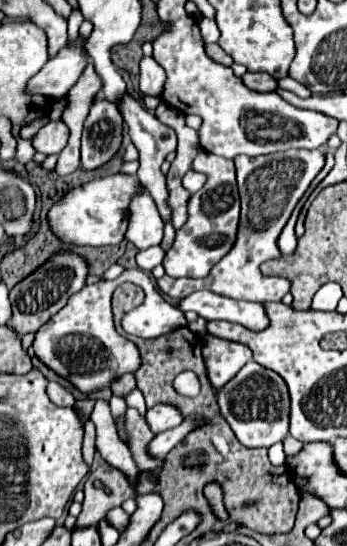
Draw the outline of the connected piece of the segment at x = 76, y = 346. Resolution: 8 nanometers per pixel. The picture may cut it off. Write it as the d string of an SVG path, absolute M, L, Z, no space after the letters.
M126 269L118 279L86 285L80 293L72 295L66 307L62 307L36 331L32 343L36 357L56 375L68 379L84 395L104 391L112 387L114 379L126 373L136 373L140 367L138 347L130 339L118 335L112 323L110 299L116 289L116 281L130 281L140 285L148 293L158 293L158 287L148 273L144 273L142 269Z

